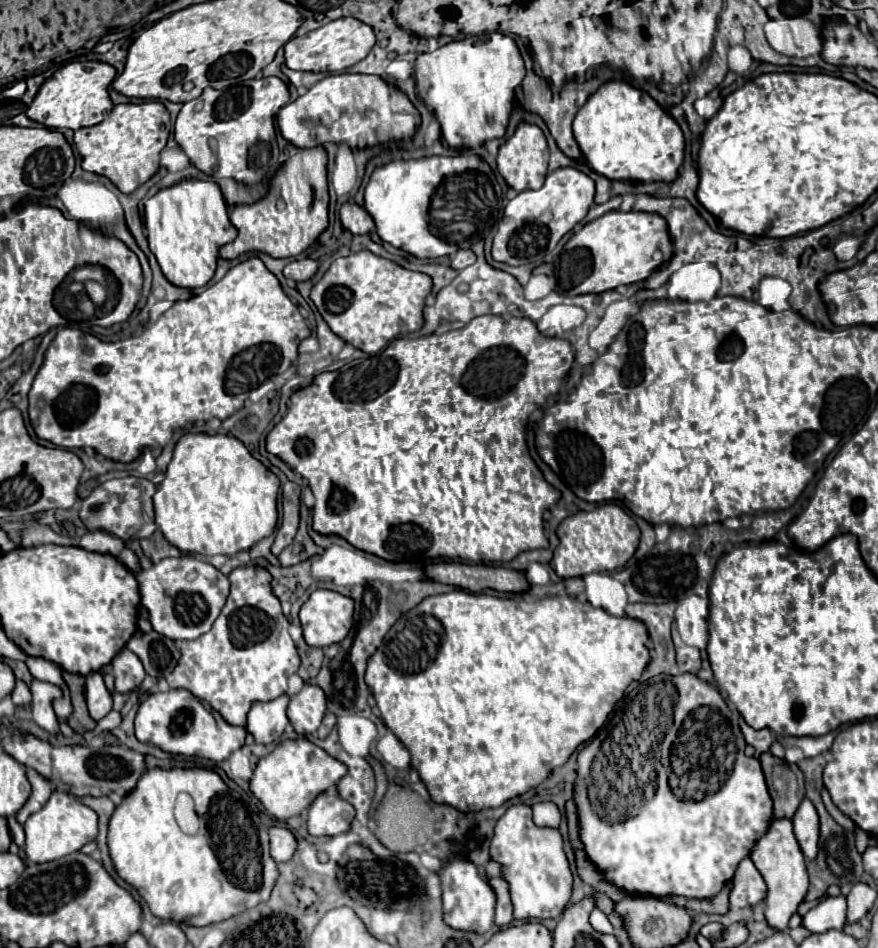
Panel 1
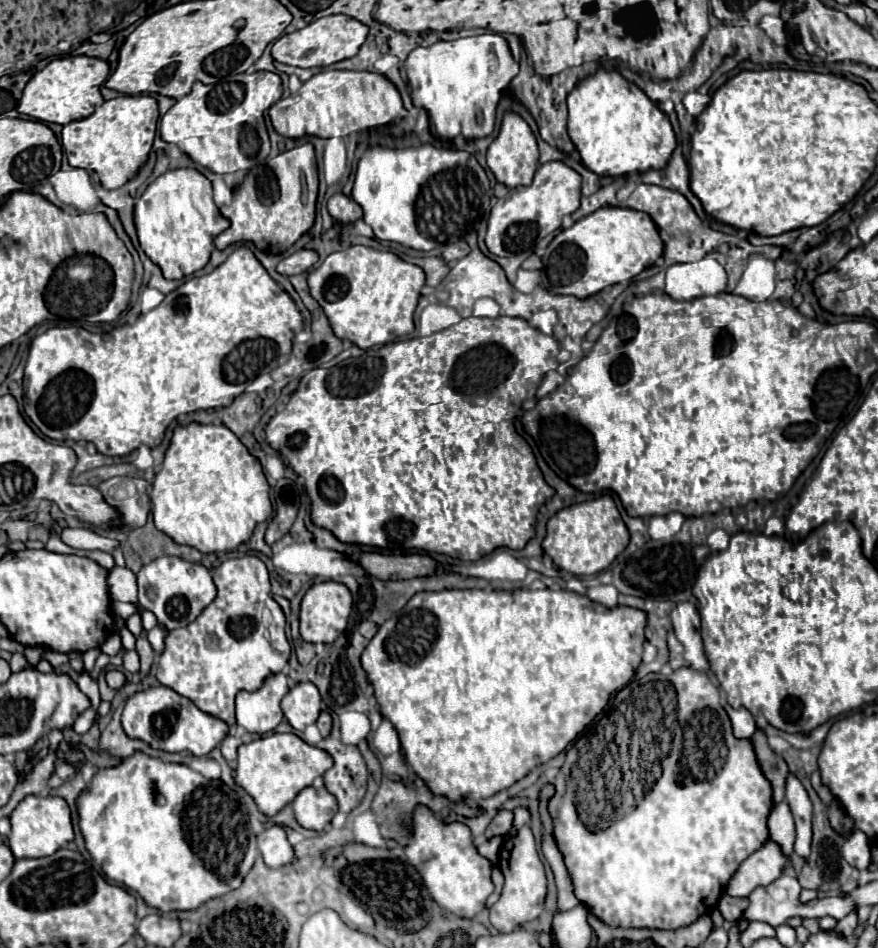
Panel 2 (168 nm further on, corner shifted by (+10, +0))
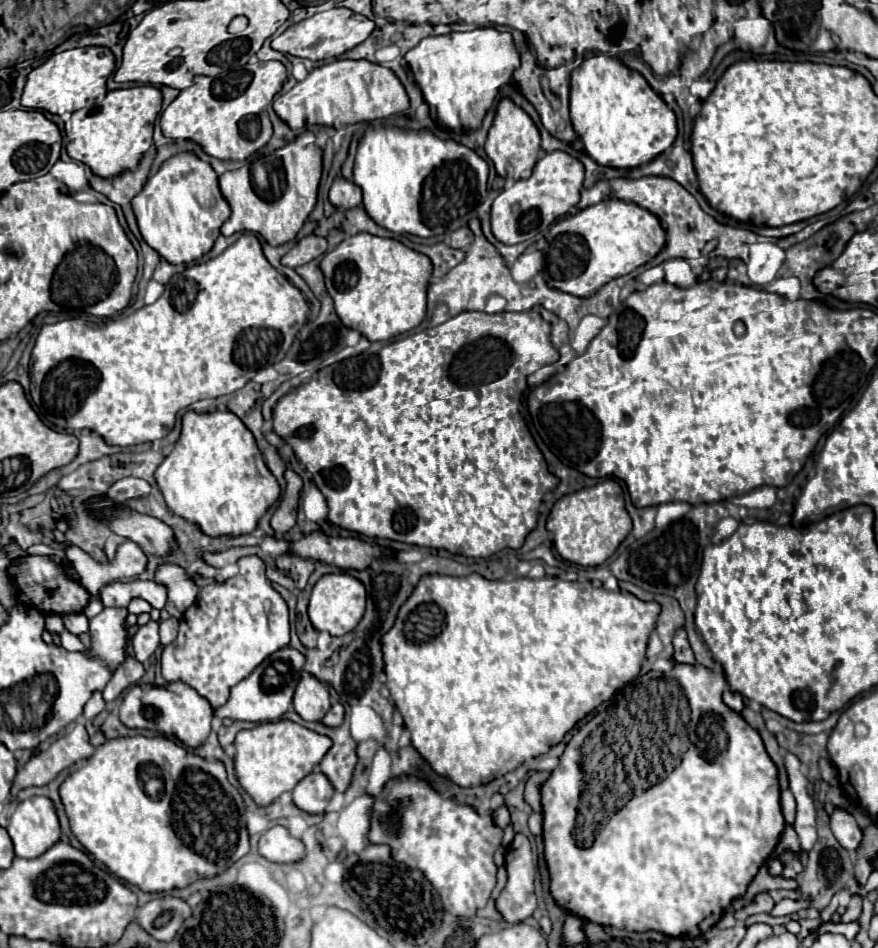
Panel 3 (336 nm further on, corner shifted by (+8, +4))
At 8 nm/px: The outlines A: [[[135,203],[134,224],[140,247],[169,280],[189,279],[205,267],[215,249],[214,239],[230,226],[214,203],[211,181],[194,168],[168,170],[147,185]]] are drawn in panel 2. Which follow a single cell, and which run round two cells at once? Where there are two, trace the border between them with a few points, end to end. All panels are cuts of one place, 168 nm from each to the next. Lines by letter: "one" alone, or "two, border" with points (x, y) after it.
A: one

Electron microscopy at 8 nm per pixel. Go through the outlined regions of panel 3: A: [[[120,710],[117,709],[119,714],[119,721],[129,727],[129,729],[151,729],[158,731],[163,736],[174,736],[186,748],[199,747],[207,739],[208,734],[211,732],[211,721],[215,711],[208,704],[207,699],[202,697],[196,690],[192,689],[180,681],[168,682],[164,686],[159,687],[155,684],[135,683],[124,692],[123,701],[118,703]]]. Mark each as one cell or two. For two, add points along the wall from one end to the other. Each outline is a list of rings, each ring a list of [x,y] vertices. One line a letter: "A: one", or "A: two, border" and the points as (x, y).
A: one

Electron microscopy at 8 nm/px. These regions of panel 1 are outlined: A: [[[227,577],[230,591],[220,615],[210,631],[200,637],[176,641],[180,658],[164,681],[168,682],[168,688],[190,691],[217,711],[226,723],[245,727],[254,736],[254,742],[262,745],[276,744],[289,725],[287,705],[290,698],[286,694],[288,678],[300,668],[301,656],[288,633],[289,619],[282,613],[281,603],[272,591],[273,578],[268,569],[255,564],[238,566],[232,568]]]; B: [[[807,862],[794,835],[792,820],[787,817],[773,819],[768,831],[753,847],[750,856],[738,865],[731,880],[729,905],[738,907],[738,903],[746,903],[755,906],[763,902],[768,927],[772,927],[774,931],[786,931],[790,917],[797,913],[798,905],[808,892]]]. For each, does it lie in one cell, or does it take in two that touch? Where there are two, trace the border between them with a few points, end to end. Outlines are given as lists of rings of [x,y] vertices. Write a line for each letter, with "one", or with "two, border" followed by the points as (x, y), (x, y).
A: two, border (285, 694), (270, 700), (257, 700), (249, 708), (245, 726)
B: two, border (750, 856), (751, 861), (759, 870), (765, 882), (766, 895), (764, 902)

